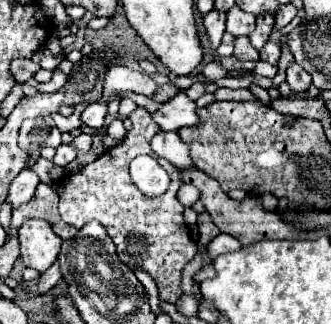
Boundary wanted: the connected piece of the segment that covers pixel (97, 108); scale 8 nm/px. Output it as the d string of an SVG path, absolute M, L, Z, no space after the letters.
M94 102L94 104L88 104L88 108L82 112L82 122L94 130L102 128L104 124L104 116L108 112L108 106L102 104L102 102Z

